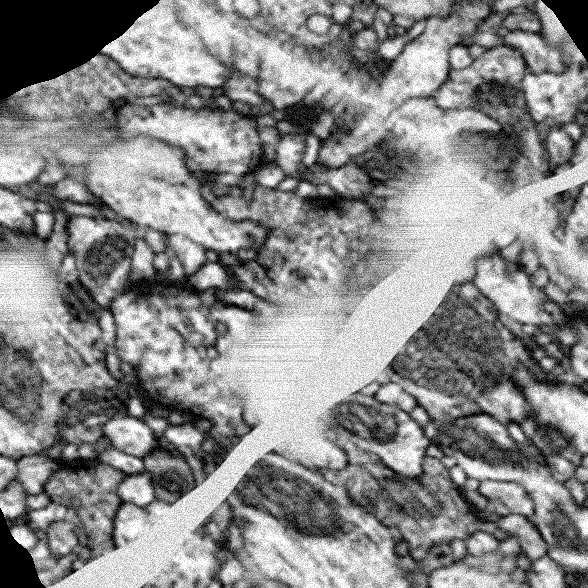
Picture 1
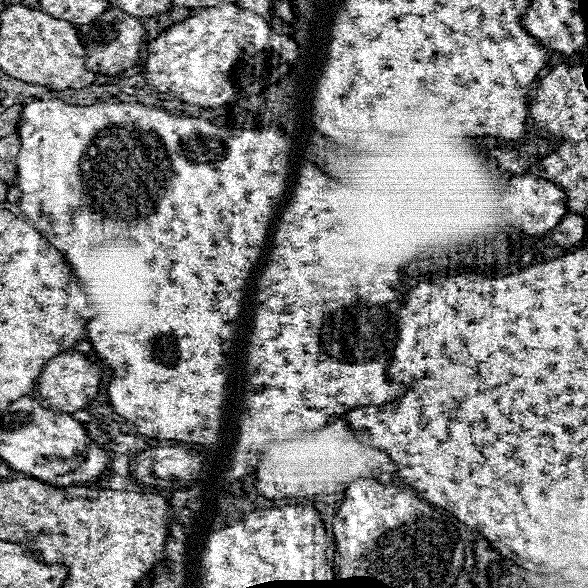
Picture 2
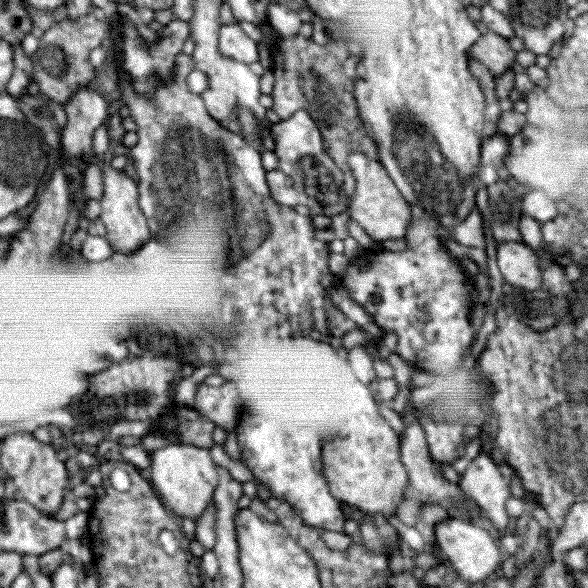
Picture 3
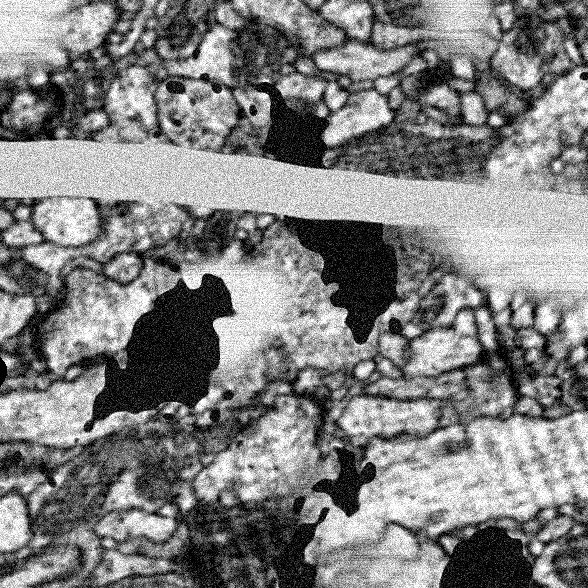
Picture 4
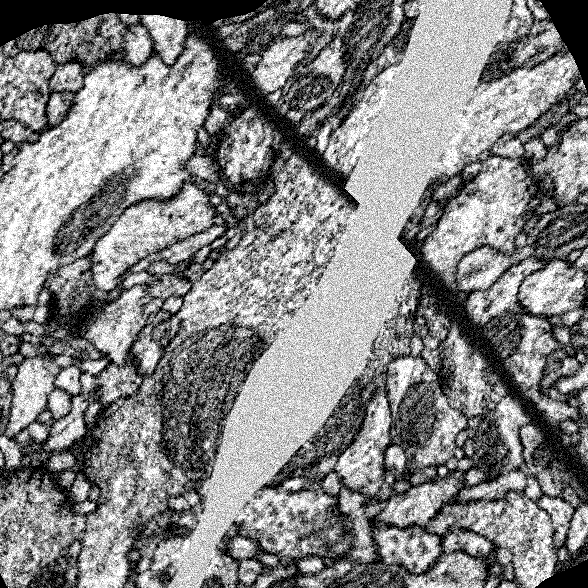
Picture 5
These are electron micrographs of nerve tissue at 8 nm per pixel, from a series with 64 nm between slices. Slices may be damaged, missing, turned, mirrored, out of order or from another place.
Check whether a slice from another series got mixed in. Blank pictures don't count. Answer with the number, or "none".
2

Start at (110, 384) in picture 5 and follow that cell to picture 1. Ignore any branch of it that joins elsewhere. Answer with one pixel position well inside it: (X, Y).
(515, 498)

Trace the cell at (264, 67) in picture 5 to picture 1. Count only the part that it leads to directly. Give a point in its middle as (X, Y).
(15, 212)

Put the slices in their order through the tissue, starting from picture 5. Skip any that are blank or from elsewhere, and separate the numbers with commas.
5, 4, 3, 1

